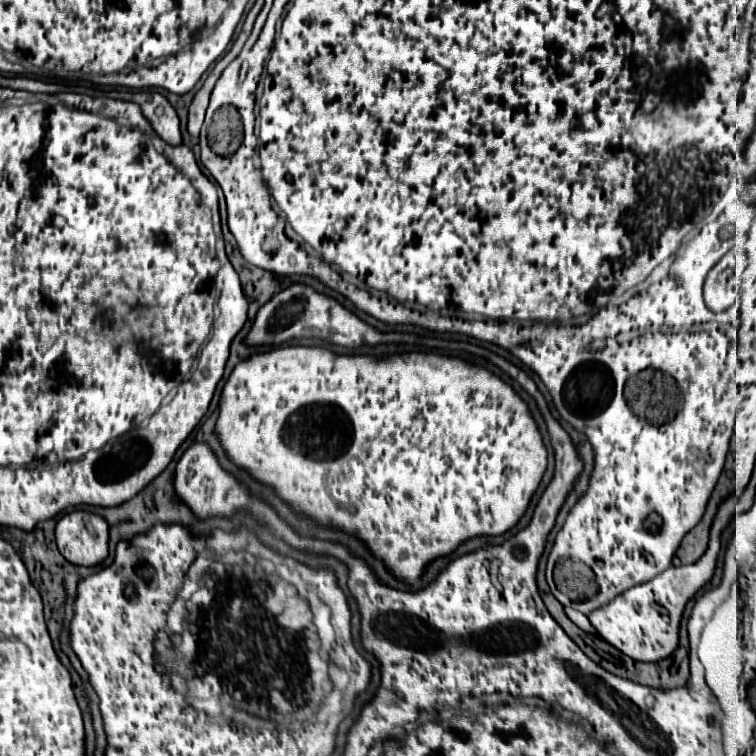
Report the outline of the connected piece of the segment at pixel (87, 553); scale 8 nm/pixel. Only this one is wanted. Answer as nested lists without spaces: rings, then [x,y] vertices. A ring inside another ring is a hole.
[[[88,509],[66,513],[56,523],[56,543],[70,563],[96,565],[108,557],[106,519]]]

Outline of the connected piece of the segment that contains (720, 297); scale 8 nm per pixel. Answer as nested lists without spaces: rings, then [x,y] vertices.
[[[710,281],[710,285],[704,285],[704,301],[714,313],[732,307],[738,295],[740,285],[730,285],[730,281]]]

